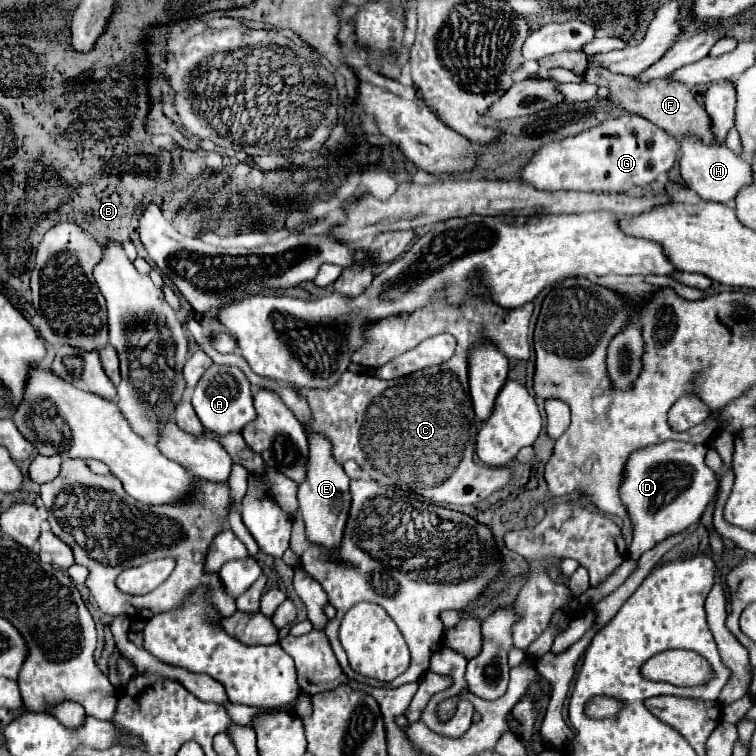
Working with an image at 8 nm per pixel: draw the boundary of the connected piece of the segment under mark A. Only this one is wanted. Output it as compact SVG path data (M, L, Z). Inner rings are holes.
M211 364L201 380L197 382L193 390L193 400L191 400L201 424L213 432L227 434L227 432L239 432L247 422L255 418L255 408L253 408L253 398L251 398L251 384L245 378L245 374L235 368L235 366L219 366Z

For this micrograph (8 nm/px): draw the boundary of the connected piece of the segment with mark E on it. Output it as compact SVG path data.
M303 424L309 436L309 462L305 480L299 484L299 512L305 520L307 538L315 544L335 548L341 542L343 526L349 508L349 476L331 454L331 442L323 434L311 434L309 424Z

